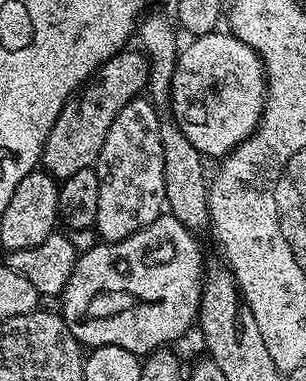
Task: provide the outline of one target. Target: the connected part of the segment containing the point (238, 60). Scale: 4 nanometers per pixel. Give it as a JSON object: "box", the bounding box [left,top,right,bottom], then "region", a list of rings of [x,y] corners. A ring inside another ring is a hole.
{"box":[170,29,265,157],"region":[[[216,29],[207,35],[196,35],[191,44],[184,46],[179,53],[179,63],[171,82],[170,118],[179,126],[181,133],[197,145],[205,157],[222,157],[231,152],[238,143],[243,143],[255,132],[259,118],[263,115],[265,98],[265,76],[259,55],[249,45],[245,45],[236,35]]]}

